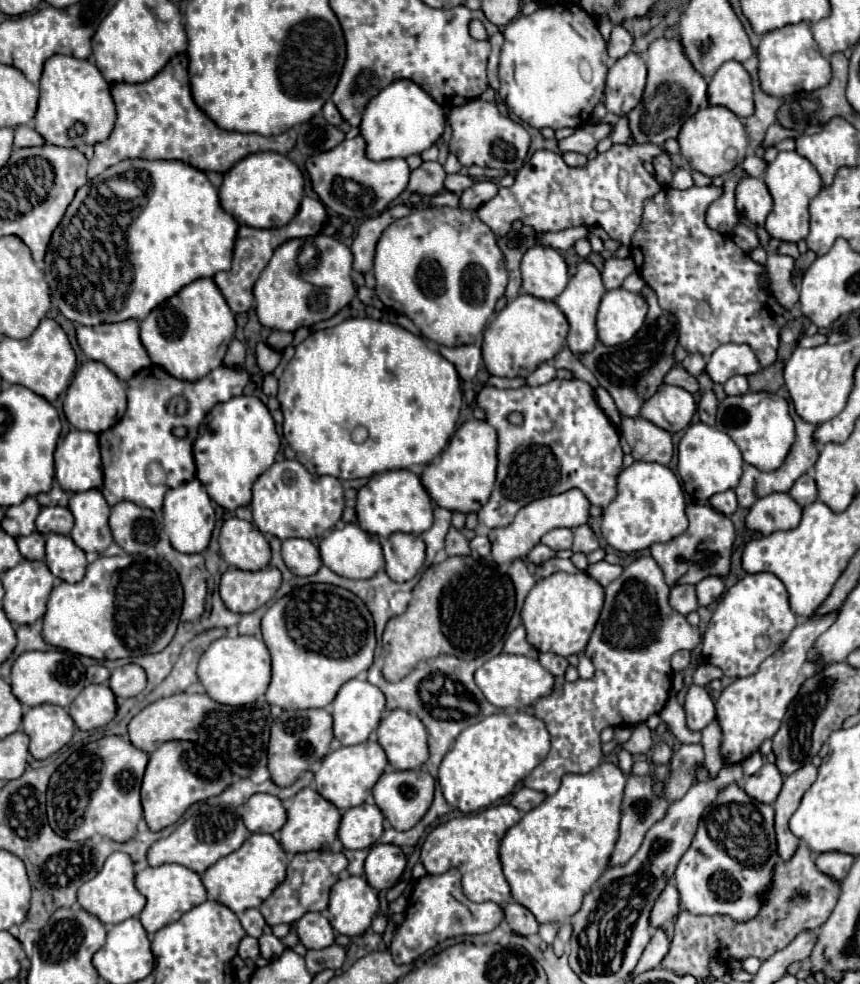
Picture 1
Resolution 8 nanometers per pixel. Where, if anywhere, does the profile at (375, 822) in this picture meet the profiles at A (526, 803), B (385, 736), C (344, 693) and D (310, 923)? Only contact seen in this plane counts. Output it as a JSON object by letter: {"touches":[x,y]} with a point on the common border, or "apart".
{"A":"apart","B":"apart","C":"apart","D":"apart"}

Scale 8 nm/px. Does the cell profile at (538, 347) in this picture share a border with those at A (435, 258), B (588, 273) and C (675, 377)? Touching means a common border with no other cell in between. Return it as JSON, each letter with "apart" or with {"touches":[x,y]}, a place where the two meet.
{"A":{"touches":[485,327]},"B":{"touches":[566,320]},"C":"apart"}

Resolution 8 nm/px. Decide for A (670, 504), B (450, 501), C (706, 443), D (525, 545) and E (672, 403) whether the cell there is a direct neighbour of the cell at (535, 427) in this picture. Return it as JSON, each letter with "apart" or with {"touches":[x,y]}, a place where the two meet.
{"A":{"touches":[615,489]},"B":{"touches":[497,462]},"C":"apart","D":{"touches":[541,498]},"E":"apart"}

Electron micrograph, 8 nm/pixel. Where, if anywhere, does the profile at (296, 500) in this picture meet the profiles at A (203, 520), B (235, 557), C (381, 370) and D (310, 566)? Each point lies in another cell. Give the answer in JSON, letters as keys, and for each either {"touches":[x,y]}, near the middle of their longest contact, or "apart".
{"A":"apart","B":{"touches":[259,530]},"C":{"touches":[318,475]},"D":{"touches":[296,537]}}

